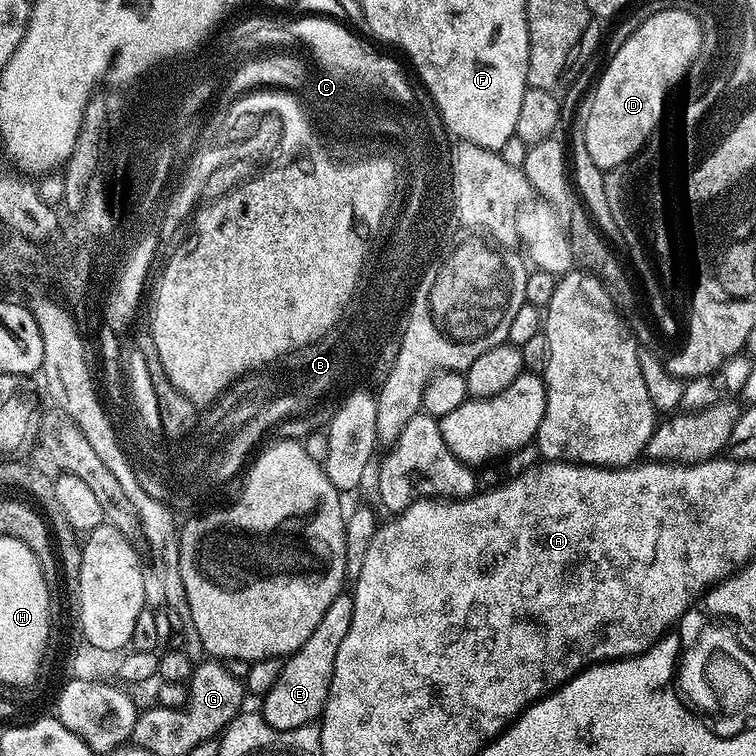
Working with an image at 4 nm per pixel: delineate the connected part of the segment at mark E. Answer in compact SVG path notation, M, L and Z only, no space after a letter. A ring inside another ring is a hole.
M342 594L330 602L326 614L322 614L322 622L314 629L314 634L302 642L297 652L284 660L278 680L270 690L262 696L264 721L274 730L285 732L319 721L326 698L330 694L330 682L334 674L334 658L338 658L338 646L350 631L350 618L354 618L354 602L351 595Z

